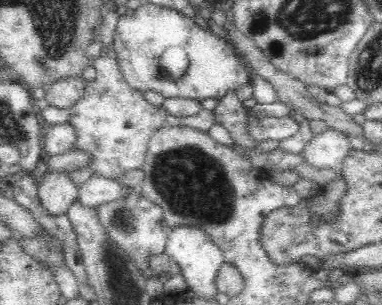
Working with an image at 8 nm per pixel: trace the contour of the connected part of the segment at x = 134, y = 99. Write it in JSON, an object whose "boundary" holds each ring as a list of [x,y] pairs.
{"boundary":[[[111,46],[109,52],[101,52],[93,60],[97,77],[86,85],[86,92],[74,106],[71,106],[71,124],[77,132],[75,150],[92,154],[92,162],[85,167],[92,170],[92,175],[117,178],[124,172],[142,169],[148,150],[148,143],[153,132],[163,126],[189,126],[199,131],[209,131],[216,124],[215,114],[202,109],[192,116],[174,116],[163,107],[146,102],[143,91],[129,86],[122,71],[119,70],[117,53]]]}

